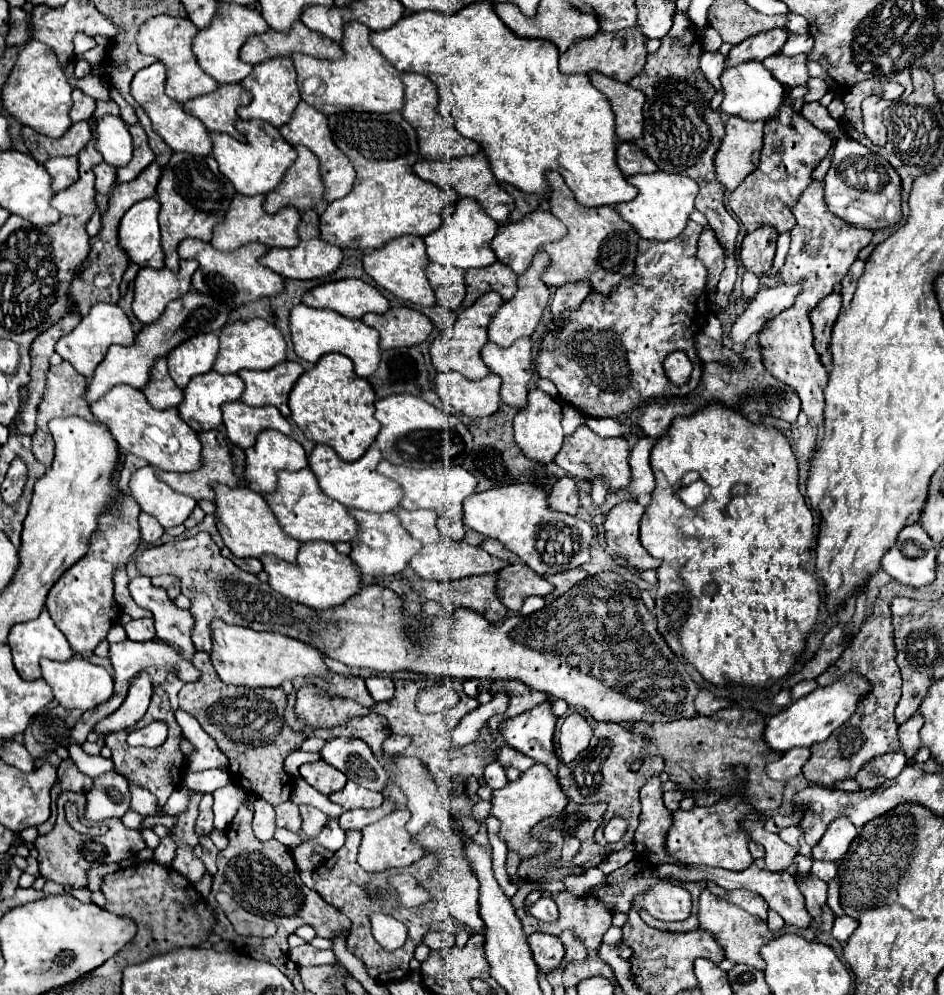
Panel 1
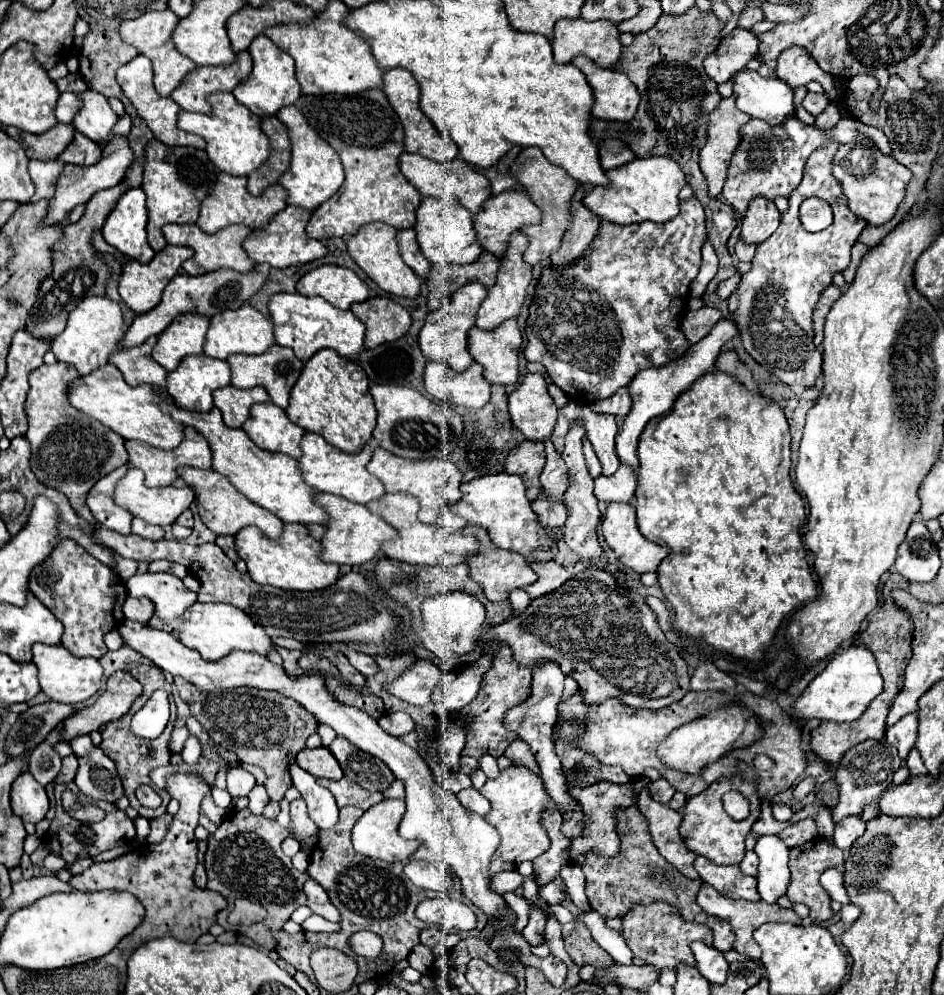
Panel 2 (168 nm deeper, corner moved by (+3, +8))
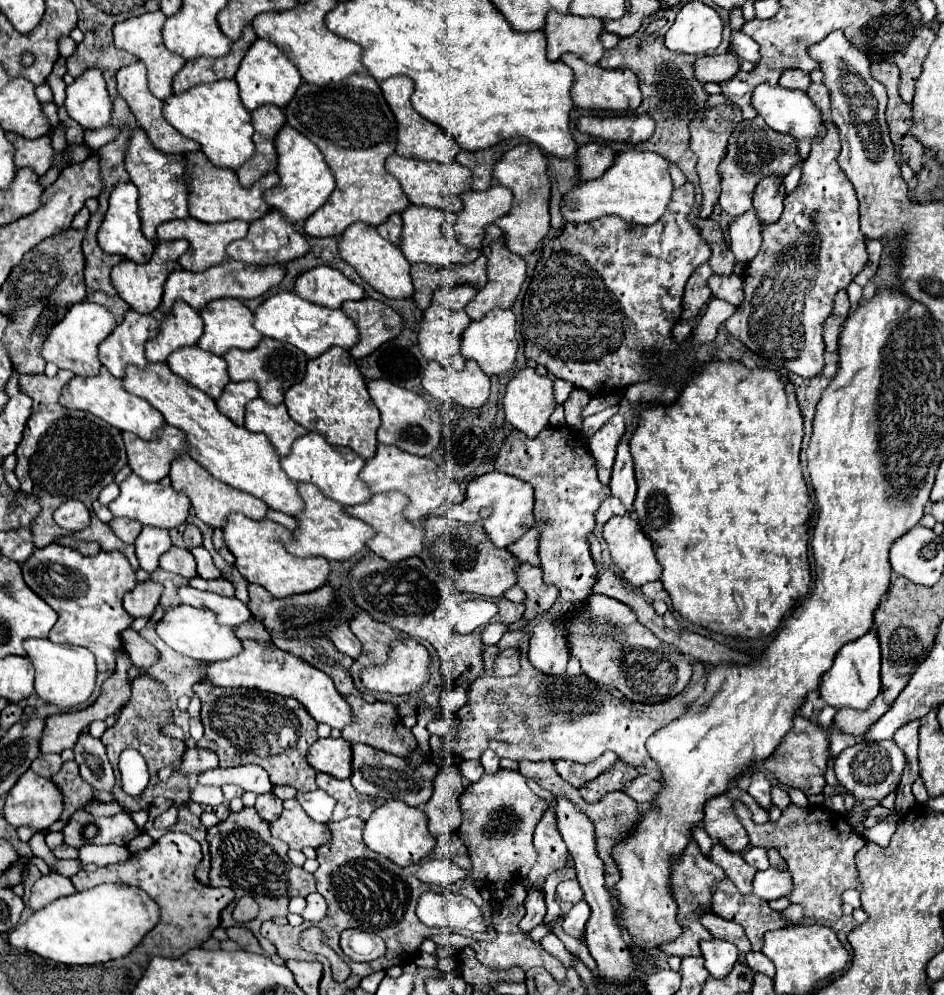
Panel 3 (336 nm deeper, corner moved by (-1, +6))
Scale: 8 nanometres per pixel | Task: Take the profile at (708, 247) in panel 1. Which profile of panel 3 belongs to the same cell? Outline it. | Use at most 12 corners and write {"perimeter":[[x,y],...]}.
{"perimeter":[[701,264],[683,294],[681,322],[691,322],[709,302],[709,264]]}

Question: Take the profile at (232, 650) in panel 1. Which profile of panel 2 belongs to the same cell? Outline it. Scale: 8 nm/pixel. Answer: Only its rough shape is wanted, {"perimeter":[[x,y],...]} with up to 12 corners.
{"perimeter":[[195,602],[179,640],[203,660],[233,650],[277,650],[265,630],[229,604]]}

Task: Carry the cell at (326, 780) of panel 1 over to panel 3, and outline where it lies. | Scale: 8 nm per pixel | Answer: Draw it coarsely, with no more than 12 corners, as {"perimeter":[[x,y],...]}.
{"perimeter":[[319,738],[309,764],[335,778],[351,776],[351,744]]}

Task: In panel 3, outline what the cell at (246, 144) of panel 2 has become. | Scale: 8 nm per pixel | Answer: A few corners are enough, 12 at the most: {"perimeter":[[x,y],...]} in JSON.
{"perimeter":[[235,80],[163,100],[165,120],[211,164],[253,156]]}

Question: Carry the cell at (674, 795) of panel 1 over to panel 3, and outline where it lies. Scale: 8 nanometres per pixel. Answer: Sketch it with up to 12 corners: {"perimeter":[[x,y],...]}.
{"perimeter":[[637,776],[623,792],[639,804],[651,802],[661,782]]}

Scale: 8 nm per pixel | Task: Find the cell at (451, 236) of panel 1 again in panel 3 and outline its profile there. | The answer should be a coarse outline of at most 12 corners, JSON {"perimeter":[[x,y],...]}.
{"perimeter":[[425,206],[401,212],[401,252],[415,264],[453,266],[477,260],[441,232],[449,212]]}

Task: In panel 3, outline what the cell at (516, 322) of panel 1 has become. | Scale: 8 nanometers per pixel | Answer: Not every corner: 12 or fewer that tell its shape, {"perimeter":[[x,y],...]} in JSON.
{"perimeter":[[495,224],[485,228],[487,284],[465,308],[481,320],[511,308],[525,280],[525,260],[505,248]]}

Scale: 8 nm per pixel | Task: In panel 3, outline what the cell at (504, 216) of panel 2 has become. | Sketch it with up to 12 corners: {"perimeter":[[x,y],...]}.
{"perimeter":[[503,186],[469,190],[443,226],[467,248],[481,248],[485,226],[505,216],[513,194]]}

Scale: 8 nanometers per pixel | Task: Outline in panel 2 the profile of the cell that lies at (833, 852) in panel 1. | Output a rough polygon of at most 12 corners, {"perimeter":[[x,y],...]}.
{"perimeter":[[865,740],[837,766],[833,822],[863,816],[901,768],[897,748]]}

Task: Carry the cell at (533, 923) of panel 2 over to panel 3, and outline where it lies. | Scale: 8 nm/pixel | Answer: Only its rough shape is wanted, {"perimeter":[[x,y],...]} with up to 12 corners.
{"perimeter":[[531,884],[521,930],[531,932],[545,916],[543,890]]}

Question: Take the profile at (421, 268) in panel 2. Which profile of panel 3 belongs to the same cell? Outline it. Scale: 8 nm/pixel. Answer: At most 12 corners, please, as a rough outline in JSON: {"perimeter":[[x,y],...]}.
{"perimeter":[[399,214],[377,226],[377,232],[399,246],[403,222]]}

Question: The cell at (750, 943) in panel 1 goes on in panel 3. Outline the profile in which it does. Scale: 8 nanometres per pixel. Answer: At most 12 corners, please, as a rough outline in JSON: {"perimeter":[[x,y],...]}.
{"perimeter":[[729,878],[717,886],[713,912],[741,924],[753,950],[765,932],[787,926],[781,914]]}

